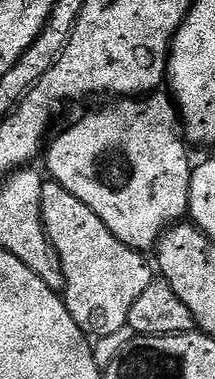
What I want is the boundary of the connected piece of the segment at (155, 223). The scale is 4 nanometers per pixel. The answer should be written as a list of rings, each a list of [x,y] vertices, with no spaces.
[[[163,90],[142,98],[115,98],[104,104],[107,104],[104,108],[85,113],[76,124],[69,125],[55,141],[52,139],[46,145],[46,175],[54,183],[65,186],[73,198],[81,198],[125,246],[147,254],[158,245],[164,232],[180,223],[189,212],[193,160],[187,157],[188,145],[181,131],[179,109]]]

